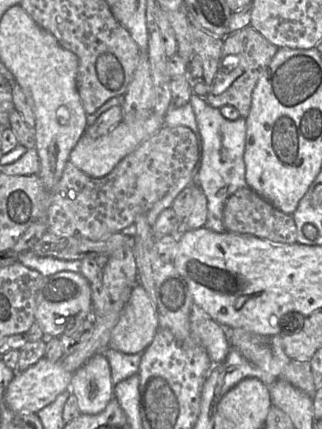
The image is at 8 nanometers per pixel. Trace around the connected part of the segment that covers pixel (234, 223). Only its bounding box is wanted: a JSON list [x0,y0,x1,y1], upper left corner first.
[223,187,297,243]

